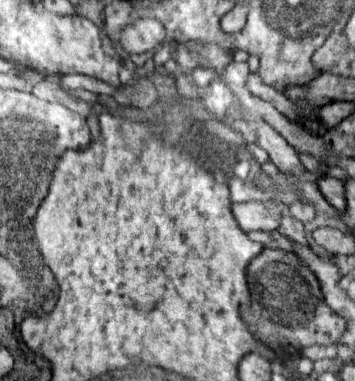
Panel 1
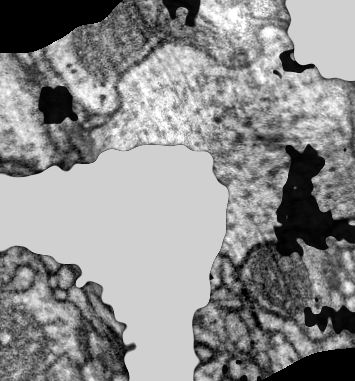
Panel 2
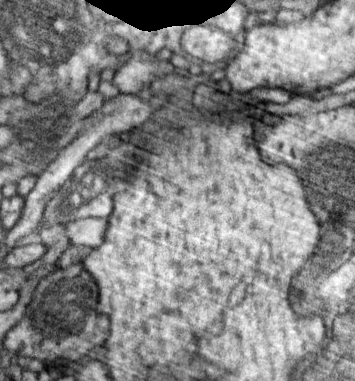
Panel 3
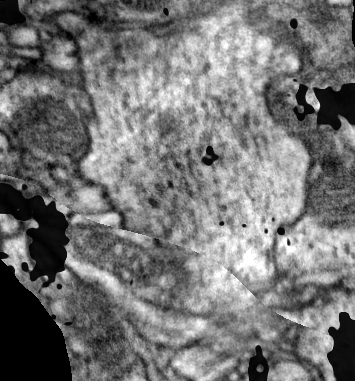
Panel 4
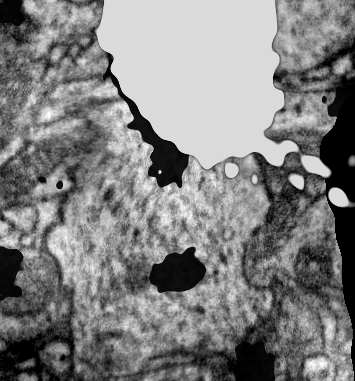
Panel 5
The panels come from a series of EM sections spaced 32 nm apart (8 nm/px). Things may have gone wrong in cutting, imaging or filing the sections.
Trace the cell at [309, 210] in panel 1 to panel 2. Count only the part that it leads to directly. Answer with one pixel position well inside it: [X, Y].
[211, 311]

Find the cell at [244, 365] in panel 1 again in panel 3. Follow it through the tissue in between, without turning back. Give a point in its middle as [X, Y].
[93, 380]

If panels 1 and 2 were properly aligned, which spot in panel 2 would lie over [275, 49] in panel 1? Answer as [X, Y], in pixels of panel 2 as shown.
[52, 317]

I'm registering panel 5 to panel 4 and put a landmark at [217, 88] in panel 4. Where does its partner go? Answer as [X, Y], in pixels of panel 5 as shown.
[204, 290]

